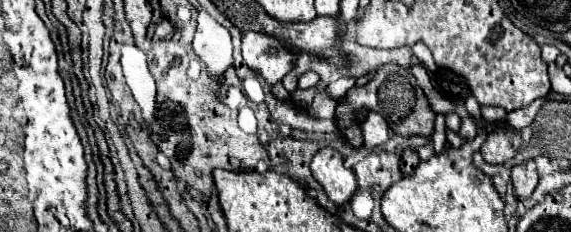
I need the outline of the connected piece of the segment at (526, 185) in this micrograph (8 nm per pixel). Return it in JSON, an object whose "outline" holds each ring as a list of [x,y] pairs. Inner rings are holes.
{"outline":[[[530,159],[530,161],[524,161],[516,167],[512,167],[512,183],[514,183],[514,189],[520,197],[530,197],[538,185],[536,163]]]}

